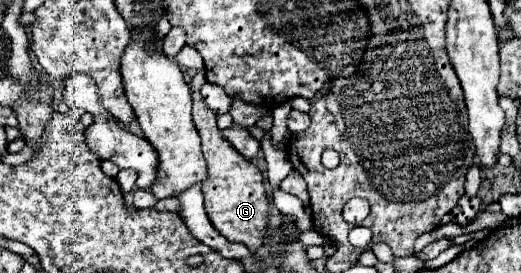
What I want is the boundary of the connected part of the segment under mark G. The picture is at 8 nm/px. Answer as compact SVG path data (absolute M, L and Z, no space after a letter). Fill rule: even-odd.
M194 96L192 118L202 138L202 152L208 166L206 180L200 184L208 218L226 240L242 242L250 250L256 250L264 240L264 230L268 228L268 198L262 184L262 174L252 162L240 156L240 152L236 152L236 148L232 148L230 142L224 140L222 130L216 126L214 110L210 110L200 96ZM212 158L218 158L218 160L212 160Z

